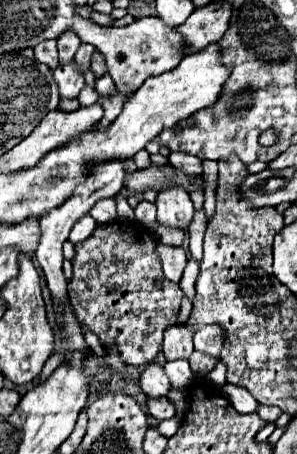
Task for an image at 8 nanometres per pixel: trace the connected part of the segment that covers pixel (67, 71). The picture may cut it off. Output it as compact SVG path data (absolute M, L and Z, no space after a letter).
M74 62L66 66L58 66L54 70L54 80L58 84L60 98L76 98L84 88L84 76L78 72Z

